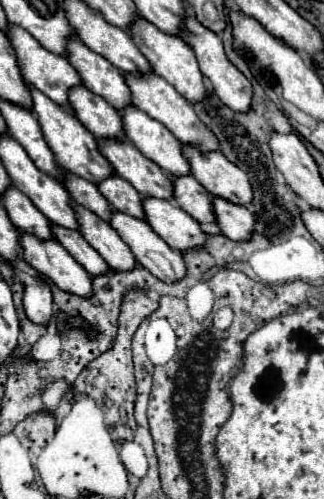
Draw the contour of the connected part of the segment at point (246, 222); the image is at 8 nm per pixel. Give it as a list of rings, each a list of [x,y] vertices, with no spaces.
[[[212,196],[216,226],[230,240],[248,240],[254,232],[254,214],[246,206],[232,204],[220,196]]]

